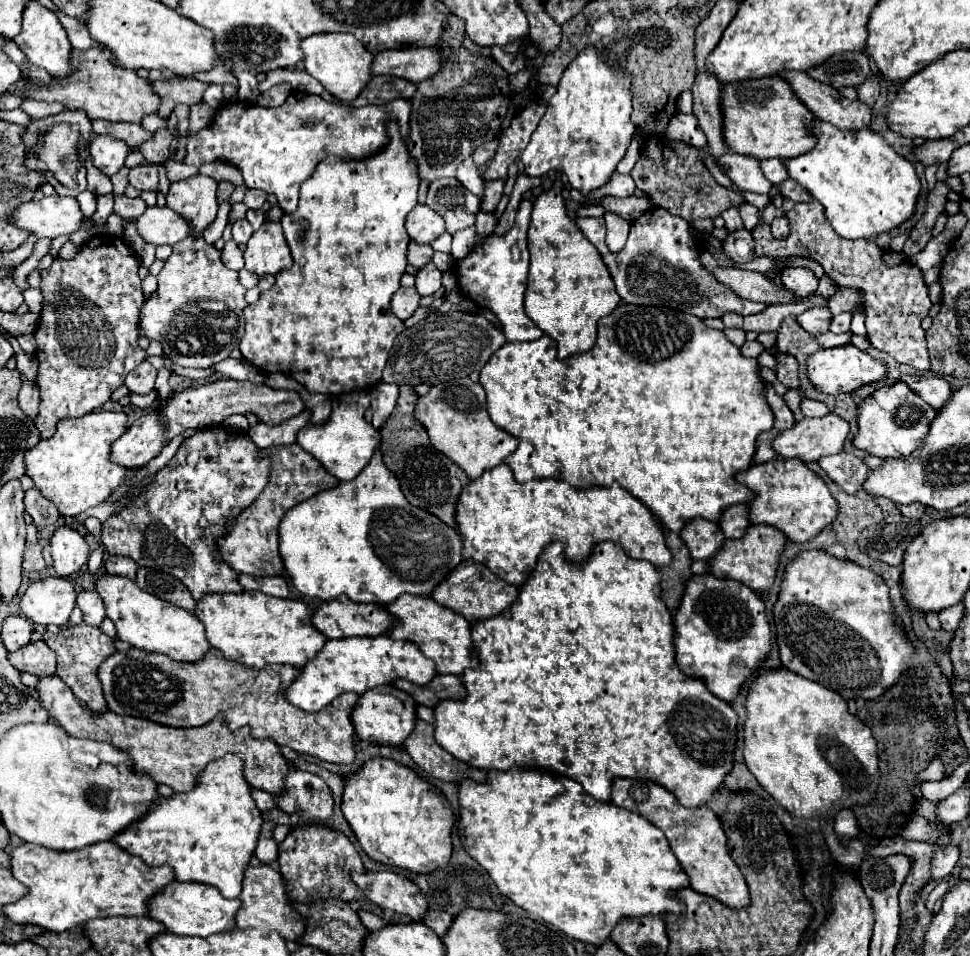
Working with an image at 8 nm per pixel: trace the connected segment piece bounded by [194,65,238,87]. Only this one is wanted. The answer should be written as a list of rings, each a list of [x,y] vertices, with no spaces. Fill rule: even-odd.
[[[215,65],[207,72],[198,72],[194,74],[194,78],[207,84],[234,84],[238,87],[238,80],[235,76],[228,72],[222,65]]]

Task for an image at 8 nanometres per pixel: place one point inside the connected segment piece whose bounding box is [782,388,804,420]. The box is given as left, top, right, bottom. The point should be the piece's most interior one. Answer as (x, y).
(791, 397)

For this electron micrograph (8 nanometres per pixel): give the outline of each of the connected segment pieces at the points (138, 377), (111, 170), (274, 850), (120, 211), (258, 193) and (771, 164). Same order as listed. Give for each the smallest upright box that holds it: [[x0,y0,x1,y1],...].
[[124,360,156,394],[90,136,128,174],[254,822,278,864],[114,194,146,218],[244,190,266,208],[760,158,788,184]]

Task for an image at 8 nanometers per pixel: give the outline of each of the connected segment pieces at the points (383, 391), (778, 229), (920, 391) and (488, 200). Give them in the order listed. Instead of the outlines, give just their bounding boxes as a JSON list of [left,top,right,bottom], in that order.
[[370,382,398,430],[770,216,790,238],[900,374,952,410],[482,180,504,212]]

